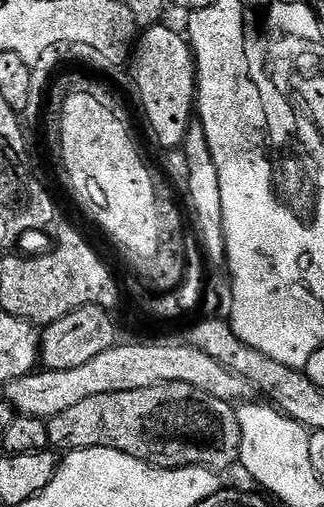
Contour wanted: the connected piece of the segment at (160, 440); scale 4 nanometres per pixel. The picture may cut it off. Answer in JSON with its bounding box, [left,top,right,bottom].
[48,383,240,471]

